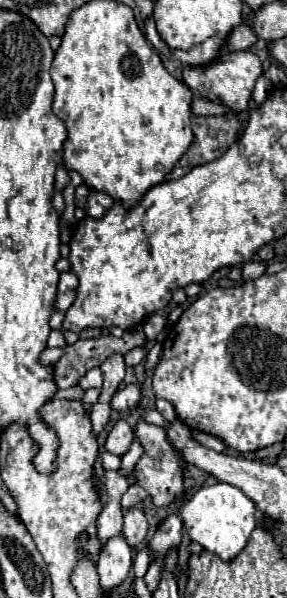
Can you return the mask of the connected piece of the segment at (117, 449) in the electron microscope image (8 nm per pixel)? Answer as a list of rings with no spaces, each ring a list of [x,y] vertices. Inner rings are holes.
[[[118,419],[116,425],[112,427],[108,439],[106,439],[106,451],[122,457],[130,449],[130,443],[132,441],[134,441],[132,427],[124,419]]]

